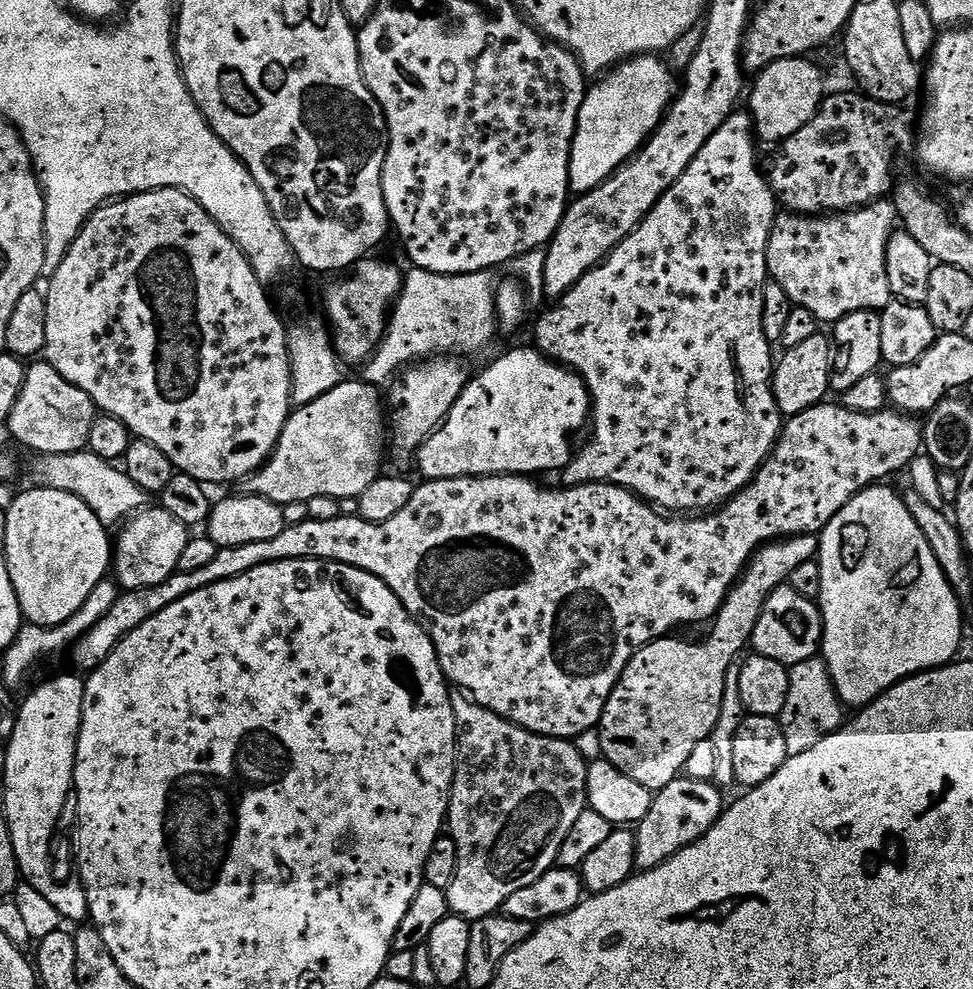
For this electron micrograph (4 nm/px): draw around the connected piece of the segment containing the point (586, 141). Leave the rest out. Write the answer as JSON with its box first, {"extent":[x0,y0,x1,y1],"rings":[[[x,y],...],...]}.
{"extent":[568,55,674,194],"rings":[[[659,55],[634,56],[605,71],[584,93],[570,150],[568,187],[583,194],[606,182],[651,138],[674,99],[674,73]]]}

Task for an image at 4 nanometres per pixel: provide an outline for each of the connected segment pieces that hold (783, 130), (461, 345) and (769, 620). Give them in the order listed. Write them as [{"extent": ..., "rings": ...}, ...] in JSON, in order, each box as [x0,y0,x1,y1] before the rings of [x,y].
[{"extent":[746,58,826,145],"rings":[[[808,58],[774,62],[763,68],[755,80],[756,85],[752,88],[752,97],[746,108],[752,117],[755,135],[763,143],[765,140],[766,143],[775,145],[790,138],[790,134],[798,134],[798,130],[802,130],[802,126],[814,118],[826,95],[824,76],[820,73],[819,66],[811,64]]]},{"extent":[366,267,498,386],"rings":[[[413,267],[411,271],[412,273],[409,271],[405,275],[404,288],[389,315],[388,331],[384,334],[384,340],[366,364],[367,379],[377,386],[387,385],[401,370],[419,361],[435,357],[437,354],[480,352],[483,348],[491,346],[492,339],[495,338],[496,332],[498,333],[497,285],[492,284],[491,271],[471,272],[461,276],[443,276],[417,267]]]},{"extent":[750,582,824,666],"rings":[[[785,582],[772,591],[770,598],[766,598],[758,626],[754,626],[750,648],[755,655],[774,658],[774,662],[791,666],[816,658],[823,643],[824,623],[819,603],[810,598],[802,598],[798,590]]]}]

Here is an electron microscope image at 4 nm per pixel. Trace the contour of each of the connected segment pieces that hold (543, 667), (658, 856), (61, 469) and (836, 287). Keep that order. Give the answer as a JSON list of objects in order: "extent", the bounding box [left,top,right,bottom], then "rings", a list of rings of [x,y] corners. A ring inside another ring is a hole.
[{"extent":[74,402,922,742],"rings":[[[825,402],[815,404],[810,410],[802,410],[802,414],[789,416],[783,421],[780,439],[772,448],[772,453],[764,461],[764,465],[756,472],[756,479],[751,480],[736,496],[731,496],[725,503],[709,511],[707,514],[696,514],[691,518],[673,518],[661,514],[647,500],[641,500],[630,490],[617,484],[579,484],[573,488],[543,488],[535,484],[535,479],[526,476],[463,476],[462,478],[446,478],[445,480],[424,480],[413,491],[410,502],[399,514],[394,514],[390,522],[371,524],[362,519],[359,514],[342,514],[338,518],[330,518],[330,522],[303,520],[297,524],[289,524],[278,534],[278,538],[266,538],[266,542],[250,542],[246,546],[222,548],[217,551],[214,562],[202,566],[202,570],[189,572],[176,571],[166,582],[158,582],[156,588],[129,588],[121,591],[110,607],[110,612],[93,626],[74,645],[76,664],[84,674],[91,674],[117,646],[124,641],[142,622],[162,614],[166,606],[178,602],[178,598],[186,598],[186,594],[194,594],[194,590],[202,590],[206,586],[214,586],[218,582],[226,582],[230,578],[238,578],[250,570],[263,564],[273,564],[283,560],[333,560],[335,564],[354,566],[363,572],[369,572],[378,577],[400,599],[402,606],[418,620],[428,637],[432,639],[434,650],[440,659],[444,678],[449,685],[463,690],[478,706],[506,718],[510,723],[522,726],[539,736],[549,736],[555,740],[572,742],[576,736],[596,728],[600,723],[606,702],[620,680],[620,675],[626,670],[630,658],[640,648],[645,648],[652,640],[662,640],[669,635],[671,628],[679,624],[700,624],[703,620],[711,621],[724,604],[731,588],[736,587],[736,581],[748,567],[748,561],[762,544],[770,544],[773,540],[783,540],[789,536],[806,536],[819,534],[846,502],[854,498],[863,488],[887,481],[887,476],[900,472],[909,467],[922,452],[922,424],[919,419],[905,414],[900,410],[885,410],[882,412],[855,412],[845,408],[843,403]]]},{"extent":[635,778,726,869],"rings":[[[678,778],[652,797],[646,818],[635,825],[637,869],[657,868],[686,846],[698,842],[718,822],[726,807],[725,793],[706,780]]]},{"extent":[33,450,149,526],"rings":[[[85,450],[70,455],[39,455],[35,460],[33,481],[39,487],[66,490],[82,498],[106,526],[119,525],[149,505],[149,493],[136,486],[123,469],[111,461],[98,458],[93,452]]]},{"extent":[768,198,898,322],"rings":[[[881,198],[873,203],[864,205],[863,208],[849,210],[847,212],[838,212],[835,214],[780,214],[772,223],[772,233],[770,234],[770,242],[768,243],[768,275],[771,279],[778,282],[778,286],[782,286],[782,290],[786,290],[786,294],[792,300],[793,305],[798,308],[810,310],[810,314],[814,314],[817,320],[821,322],[835,322],[842,319],[846,314],[851,312],[870,312],[873,310],[882,310],[888,304],[892,303],[894,297],[890,290],[890,281],[887,277],[887,244],[891,240],[891,236],[898,228],[898,217],[896,215],[896,205],[891,199]]]}]

